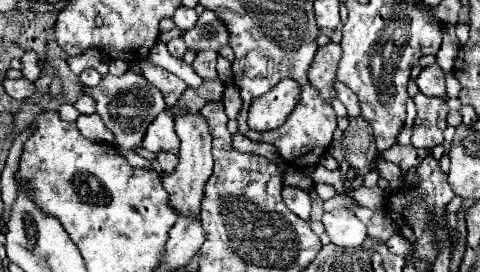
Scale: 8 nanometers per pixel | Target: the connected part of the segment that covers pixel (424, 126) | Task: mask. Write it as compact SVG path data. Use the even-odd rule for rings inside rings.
M416 94L416 120L412 128L412 146L414 148L434 148L444 142L442 132L446 128L448 106L444 100L428 98L424 94Z

